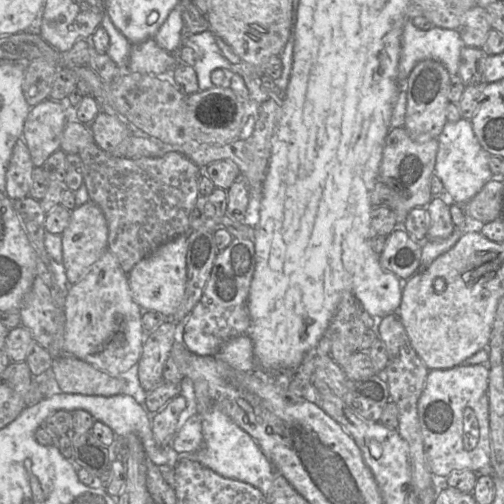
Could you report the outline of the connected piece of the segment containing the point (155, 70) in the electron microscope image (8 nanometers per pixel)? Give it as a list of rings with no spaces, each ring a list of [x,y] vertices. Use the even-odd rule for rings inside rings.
[[[154,38],[132,44],[129,52],[127,69],[157,76],[174,70],[178,61],[178,51],[168,52],[159,47]]]

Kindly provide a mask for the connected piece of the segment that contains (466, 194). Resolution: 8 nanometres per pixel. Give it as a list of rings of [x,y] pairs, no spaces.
[[[461,118],[457,122],[448,121],[442,132],[437,137],[438,139],[438,152],[435,163],[435,175],[437,175],[443,183],[444,193],[446,197],[457,205],[463,207],[468,201],[470,201],[483,186],[489,182],[494,175],[489,167],[489,158],[494,156],[489,154],[479,143],[473,128],[471,120]]]

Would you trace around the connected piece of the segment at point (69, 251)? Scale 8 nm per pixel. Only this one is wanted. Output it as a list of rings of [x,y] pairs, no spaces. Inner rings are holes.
[[[89,200],[71,211],[70,222],[61,234],[62,264],[70,284],[80,281],[90,267],[108,249],[108,235],[106,218],[94,202]]]

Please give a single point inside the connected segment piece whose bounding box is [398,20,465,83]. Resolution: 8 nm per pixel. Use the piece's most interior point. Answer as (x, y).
(444, 45)

